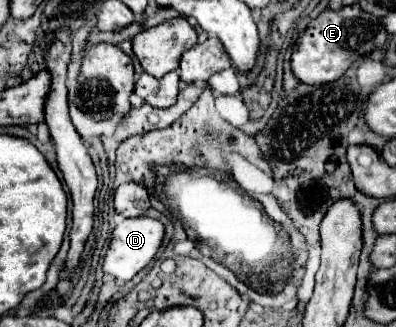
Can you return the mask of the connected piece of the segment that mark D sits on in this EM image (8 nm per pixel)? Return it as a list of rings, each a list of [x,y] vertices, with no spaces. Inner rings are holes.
[[[134,217],[134,219],[120,221],[114,227],[112,241],[110,241],[110,247],[106,251],[102,271],[106,275],[112,275],[118,281],[130,281],[138,271],[142,271],[152,261],[152,257],[156,255],[160,243],[162,243],[162,237],[164,237],[164,225],[156,219]]]

